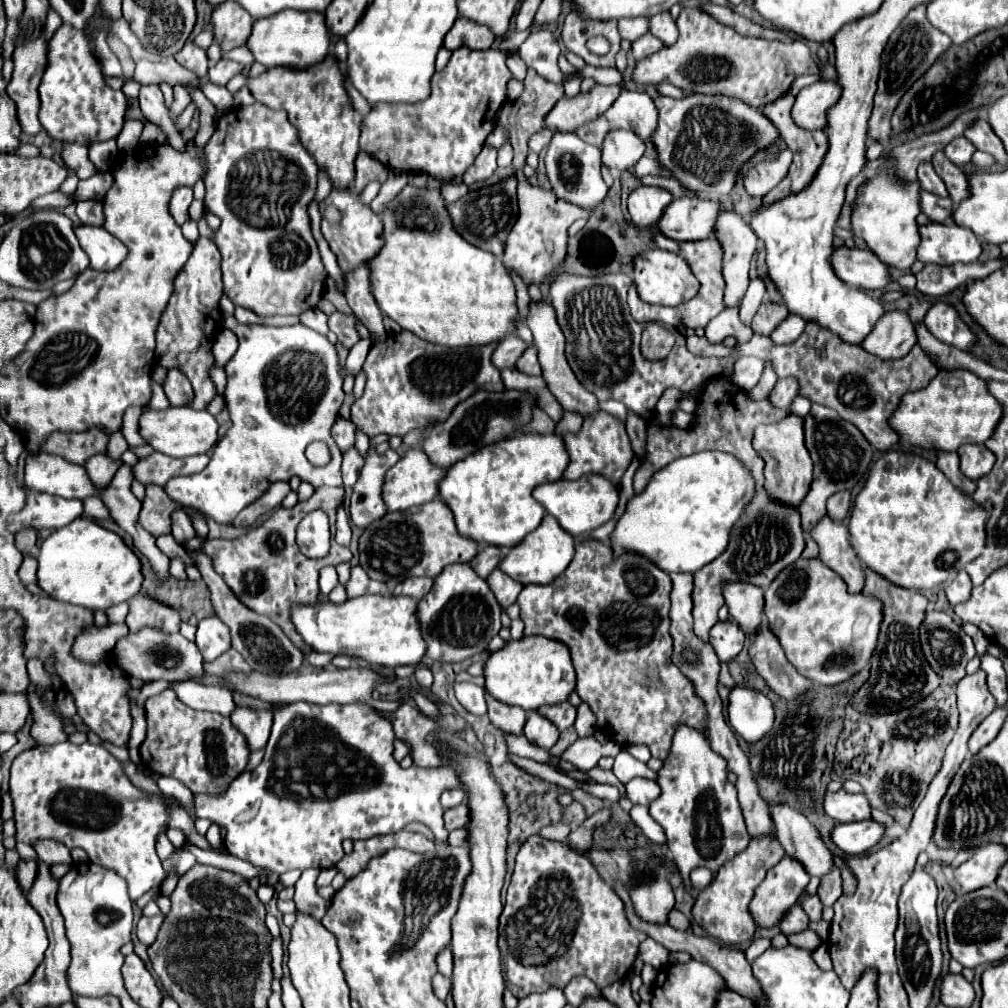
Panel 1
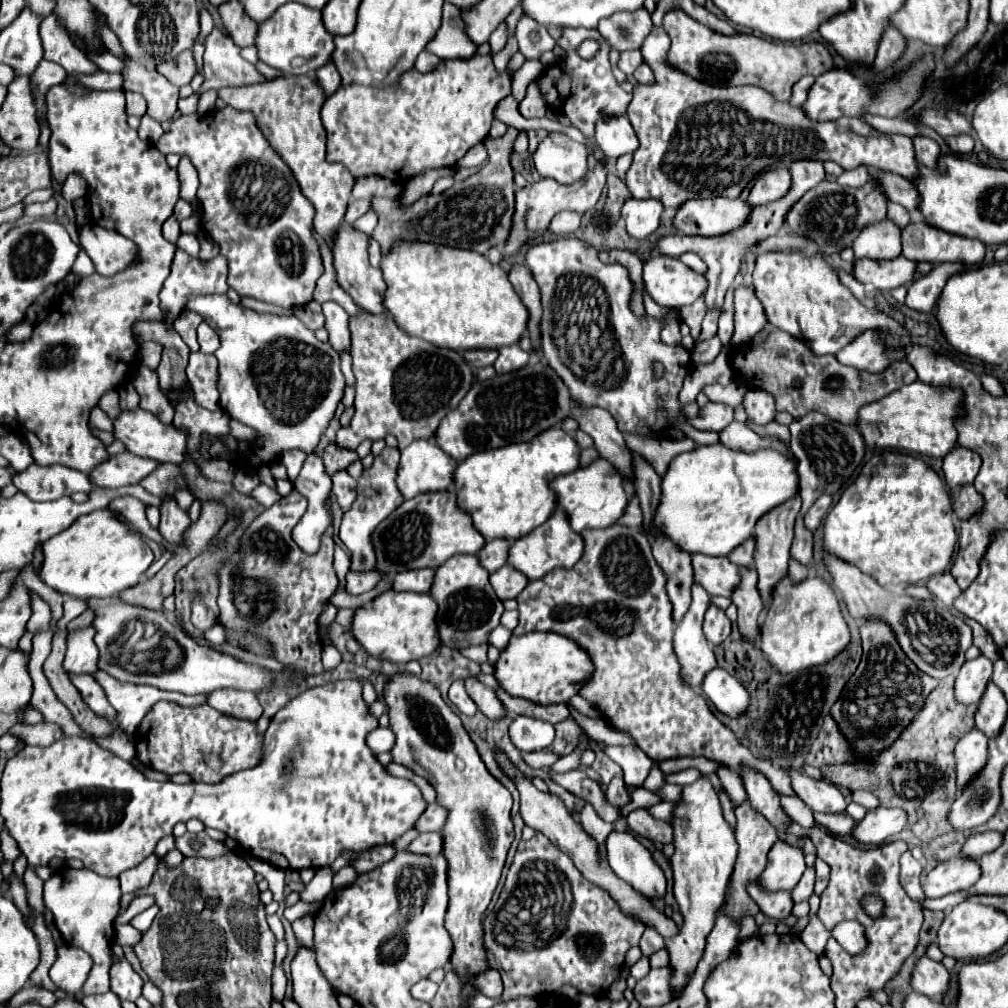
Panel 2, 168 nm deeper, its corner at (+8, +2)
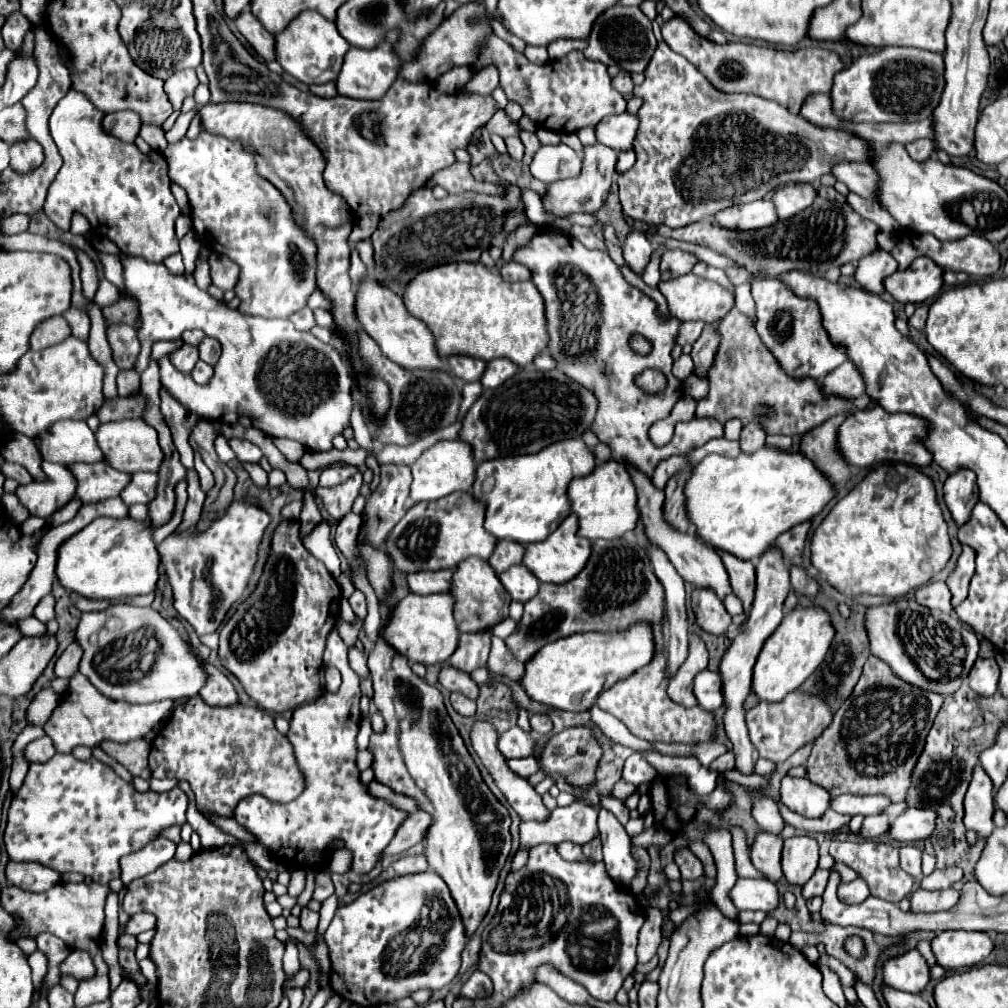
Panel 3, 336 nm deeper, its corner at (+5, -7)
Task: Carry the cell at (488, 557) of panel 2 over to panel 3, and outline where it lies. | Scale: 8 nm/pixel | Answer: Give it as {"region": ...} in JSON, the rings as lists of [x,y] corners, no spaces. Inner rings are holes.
{"region":[[[499,540],[491,558],[489,558],[489,564],[495,568],[497,574],[501,574],[501,572],[509,570],[511,566],[521,564],[523,556],[525,556],[525,546],[523,544],[513,542],[513,540]]]}

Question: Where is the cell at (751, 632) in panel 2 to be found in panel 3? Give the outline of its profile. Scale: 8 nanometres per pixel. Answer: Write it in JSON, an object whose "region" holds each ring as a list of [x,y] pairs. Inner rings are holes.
{"region":[[[719,552],[719,556],[729,572],[733,594],[741,598],[745,612],[749,614],[751,604],[753,604],[753,594],[755,594],[755,566],[753,566],[753,562],[739,560],[737,556],[729,556],[727,552]]]}

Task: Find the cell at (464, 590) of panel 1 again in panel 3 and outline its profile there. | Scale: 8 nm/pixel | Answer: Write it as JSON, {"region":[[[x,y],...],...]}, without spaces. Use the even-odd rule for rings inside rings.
{"region":[[[467,558],[467,560],[463,560],[457,566],[457,572],[453,574],[451,594],[457,598],[455,620],[457,620],[461,632],[485,630],[489,626],[499,624],[501,620],[505,620],[509,616],[511,596],[507,596],[507,590],[503,588],[497,572],[489,566],[487,560],[479,560],[479,558]]]}

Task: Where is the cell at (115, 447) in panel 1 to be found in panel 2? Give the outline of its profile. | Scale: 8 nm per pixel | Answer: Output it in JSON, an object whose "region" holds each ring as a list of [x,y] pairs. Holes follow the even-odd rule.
{"region":[[[108,391],[102,395],[98,407],[104,407],[104,411],[108,413],[110,419],[116,419],[116,415],[120,415],[120,407],[118,407],[118,393],[116,391]]]}

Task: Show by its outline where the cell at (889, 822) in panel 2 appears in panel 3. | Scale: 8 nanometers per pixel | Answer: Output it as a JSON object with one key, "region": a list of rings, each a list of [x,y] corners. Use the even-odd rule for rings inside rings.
{"region":[[[907,808],[891,824],[889,836],[897,842],[917,842],[931,836],[935,830],[935,812],[931,808]]]}

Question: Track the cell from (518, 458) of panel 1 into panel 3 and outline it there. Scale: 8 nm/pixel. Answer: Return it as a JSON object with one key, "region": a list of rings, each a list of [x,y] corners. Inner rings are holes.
{"region":[[[581,438],[575,440],[561,440],[555,442],[535,454],[523,454],[523,456],[505,456],[499,460],[487,460],[477,466],[477,478],[473,484],[473,496],[477,500],[487,502],[487,518],[485,518],[485,530],[491,532],[499,540],[515,540],[523,546],[531,542],[543,542],[559,524],[571,514],[571,504],[567,496],[567,486],[577,476],[587,476],[595,468],[595,456],[593,450],[587,448],[587,444]],[[491,480],[491,488],[483,488],[483,484]]]}

